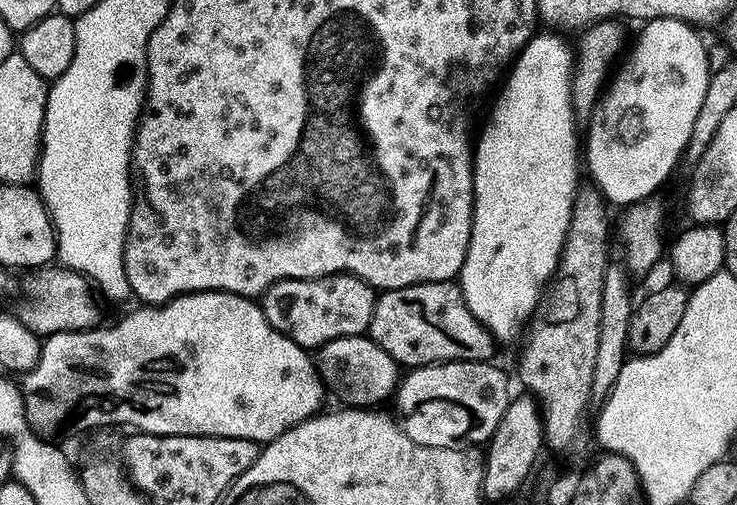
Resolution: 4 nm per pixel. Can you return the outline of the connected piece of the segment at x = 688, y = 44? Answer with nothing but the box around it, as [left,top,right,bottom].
[588,18,710,206]

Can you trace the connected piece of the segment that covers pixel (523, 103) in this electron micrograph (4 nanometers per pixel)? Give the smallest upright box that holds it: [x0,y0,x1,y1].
[458,32,578,342]

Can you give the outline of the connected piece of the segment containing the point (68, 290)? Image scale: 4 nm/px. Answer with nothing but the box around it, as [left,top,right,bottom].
[18,266,100,338]

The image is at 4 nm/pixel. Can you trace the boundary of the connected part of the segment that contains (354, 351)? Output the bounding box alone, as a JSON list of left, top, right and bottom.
[316,335,400,407]

